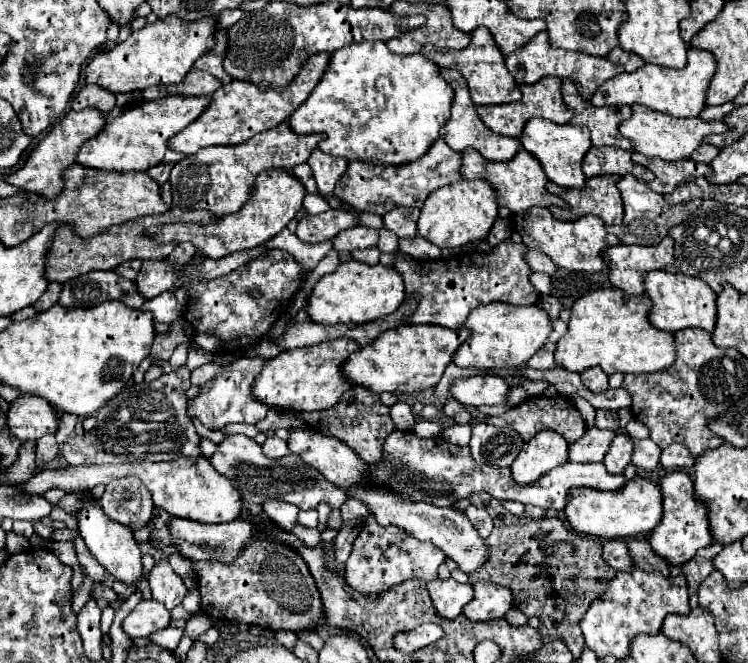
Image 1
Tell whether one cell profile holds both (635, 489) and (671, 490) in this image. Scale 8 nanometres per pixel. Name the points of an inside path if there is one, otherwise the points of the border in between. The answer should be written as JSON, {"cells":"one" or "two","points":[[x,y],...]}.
{"cells":"two","points":[[647,536],[660,523],[663,514],[662,493],[660,492],[660,487],[658,486],[656,480]]}

